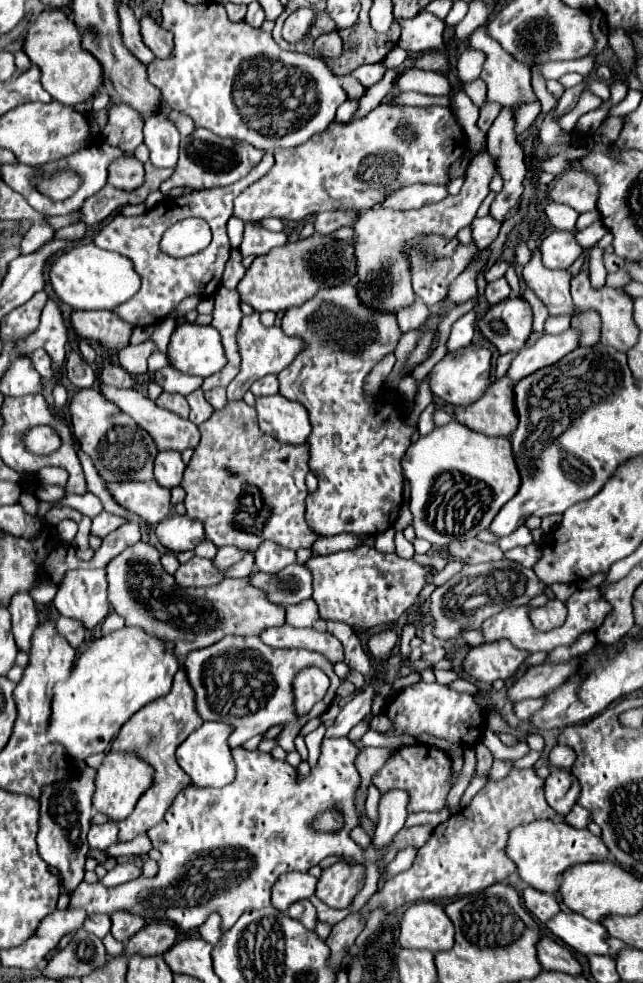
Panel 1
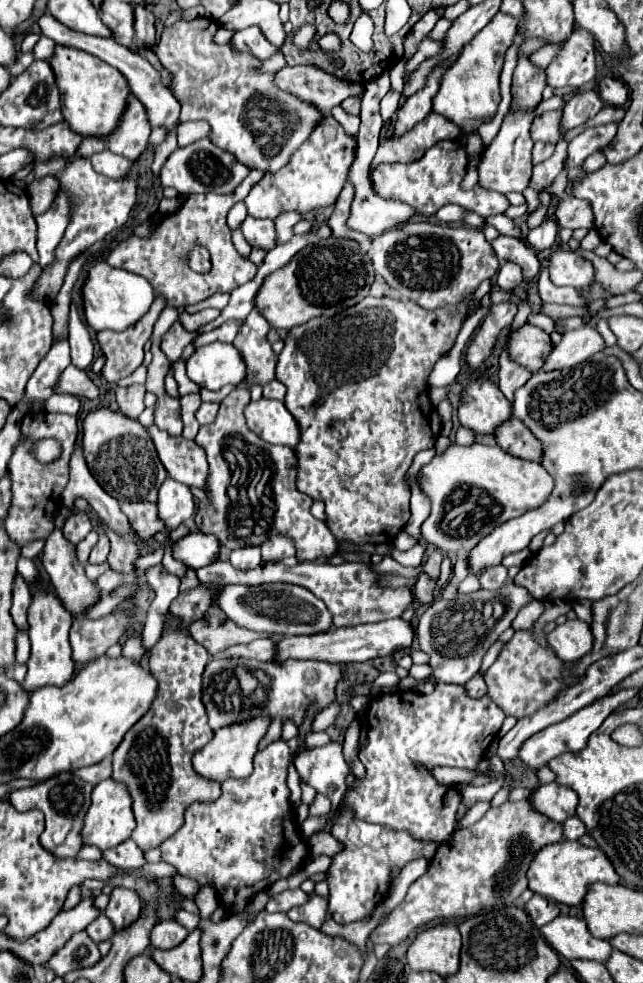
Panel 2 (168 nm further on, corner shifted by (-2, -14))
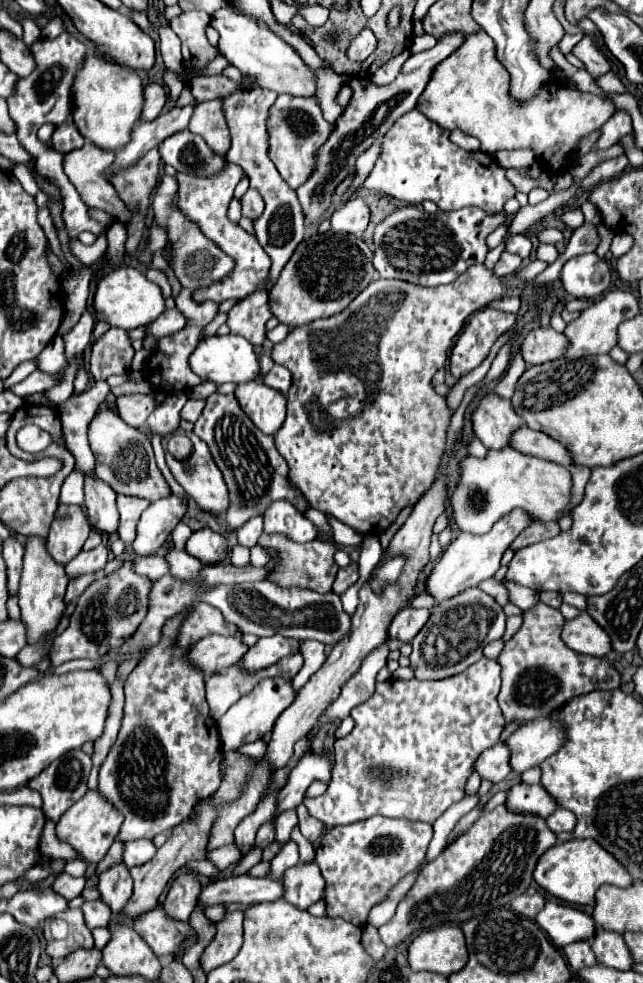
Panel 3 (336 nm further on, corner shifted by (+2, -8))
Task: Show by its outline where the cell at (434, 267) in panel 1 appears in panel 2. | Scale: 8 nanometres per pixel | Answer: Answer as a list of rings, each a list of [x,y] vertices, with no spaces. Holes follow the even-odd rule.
[[[410,220],[402,224],[402,228],[392,228],[390,232],[376,236],[368,248],[368,254],[376,272],[386,280],[398,298],[414,300],[426,310],[458,304],[464,296],[472,294],[482,280],[492,278],[498,272],[498,258],[494,256],[490,242],[486,242],[482,228],[450,228],[428,220]]]

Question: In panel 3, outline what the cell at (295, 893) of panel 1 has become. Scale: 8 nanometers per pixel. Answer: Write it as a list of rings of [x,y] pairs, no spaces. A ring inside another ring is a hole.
[[[246,874],[246,876],[214,882],[212,886],[202,890],[198,900],[204,906],[228,904],[228,902],[252,906],[260,902],[276,902],[276,900],[282,900],[282,896],[284,896],[282,882],[270,880],[270,878],[254,878]]]

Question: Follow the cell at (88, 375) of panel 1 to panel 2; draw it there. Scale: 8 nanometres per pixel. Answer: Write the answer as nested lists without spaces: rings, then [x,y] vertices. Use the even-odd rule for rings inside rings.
[[[74,304],[70,306],[68,342],[72,348],[72,364],[76,368],[88,368],[94,360],[94,342],[92,342],[92,336],[88,332],[88,326],[82,320],[80,310]]]

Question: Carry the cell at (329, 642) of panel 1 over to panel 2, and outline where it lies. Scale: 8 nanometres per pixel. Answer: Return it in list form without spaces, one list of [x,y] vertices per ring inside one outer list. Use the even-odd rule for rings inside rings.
[[[270,638],[254,640],[246,646],[230,646],[222,650],[222,656],[234,656],[234,658],[254,658],[254,660],[272,660],[276,652],[276,642]]]

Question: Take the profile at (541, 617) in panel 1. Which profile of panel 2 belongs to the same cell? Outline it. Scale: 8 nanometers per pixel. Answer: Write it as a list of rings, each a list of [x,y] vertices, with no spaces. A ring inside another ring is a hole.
[[[568,620],[548,634],[548,644],[564,662],[574,662],[590,652],[594,636],[590,632],[590,624],[582,624],[582,620]]]

